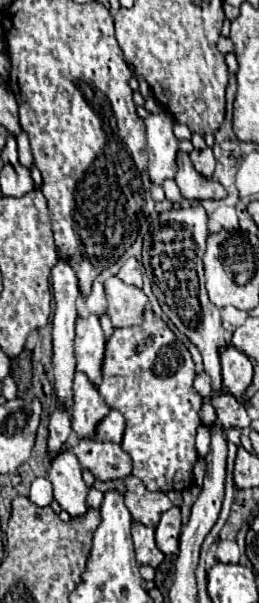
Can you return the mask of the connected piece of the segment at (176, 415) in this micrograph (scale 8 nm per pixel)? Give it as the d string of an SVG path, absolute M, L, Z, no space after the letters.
M145 309L141 325L115 329L111 339L107 341L103 361L103 383L99 385L99 393L109 405L109 409L123 413L127 427L121 447L133 459L133 475L139 477L149 491L167 493L179 487L177 481L187 483L187 487L193 483L193 465L199 459L195 449L195 431L201 423L199 409L203 403L203 397L193 389L193 379L195 365L187 347L151 309Z

